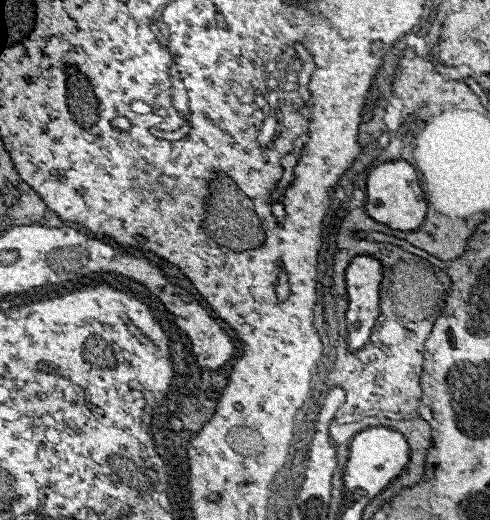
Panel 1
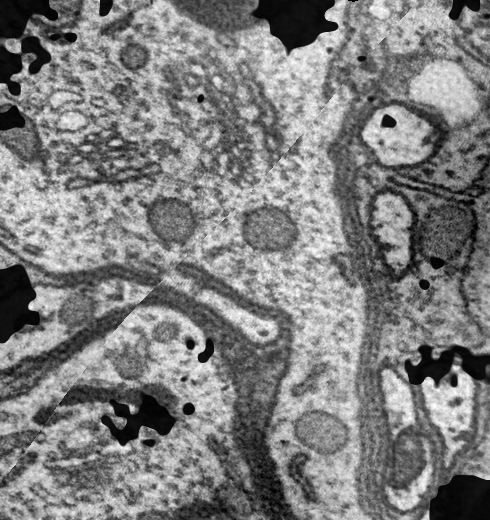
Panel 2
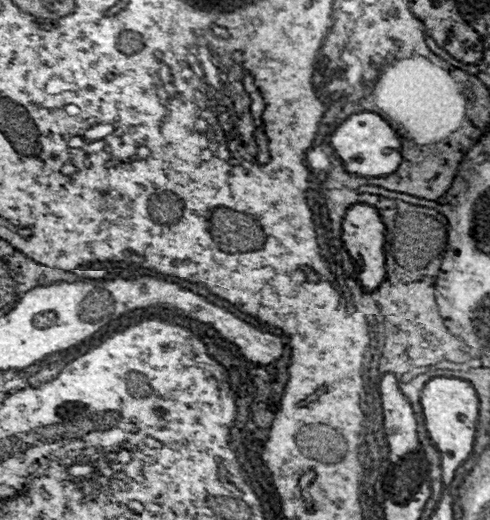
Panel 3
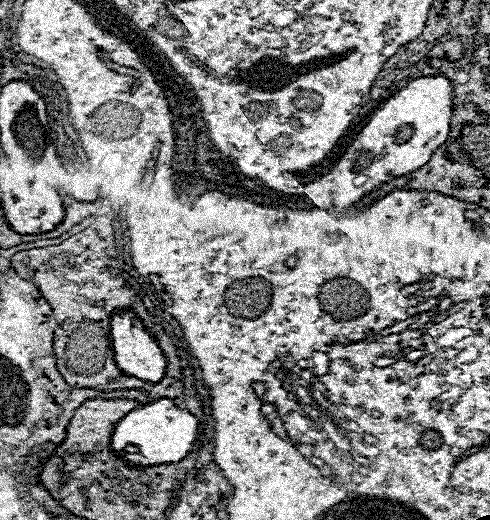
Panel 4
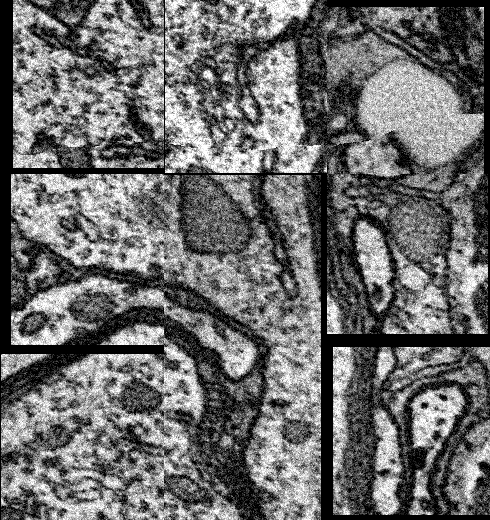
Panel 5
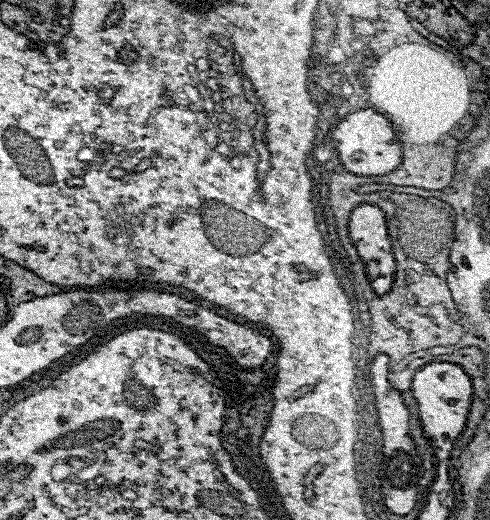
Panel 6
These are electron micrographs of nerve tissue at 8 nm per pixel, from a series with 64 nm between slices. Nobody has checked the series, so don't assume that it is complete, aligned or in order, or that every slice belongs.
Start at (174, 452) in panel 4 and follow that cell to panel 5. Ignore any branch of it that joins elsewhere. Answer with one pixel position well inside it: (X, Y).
(371, 152)

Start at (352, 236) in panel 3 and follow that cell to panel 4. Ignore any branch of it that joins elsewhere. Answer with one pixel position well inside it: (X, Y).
(136, 352)

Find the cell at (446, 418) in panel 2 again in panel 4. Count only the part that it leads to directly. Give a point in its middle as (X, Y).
(28, 204)

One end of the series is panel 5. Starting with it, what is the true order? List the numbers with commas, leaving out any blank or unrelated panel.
5, 1, 6, 3, 2, 4

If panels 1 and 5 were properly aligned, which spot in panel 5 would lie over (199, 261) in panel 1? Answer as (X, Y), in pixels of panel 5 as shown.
(207, 273)

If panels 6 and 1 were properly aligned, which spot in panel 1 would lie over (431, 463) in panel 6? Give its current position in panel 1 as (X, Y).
(349, 515)

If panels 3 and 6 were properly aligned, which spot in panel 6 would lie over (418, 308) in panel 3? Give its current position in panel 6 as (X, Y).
(436, 297)

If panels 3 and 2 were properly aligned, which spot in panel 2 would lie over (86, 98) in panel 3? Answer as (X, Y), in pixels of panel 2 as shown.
(92, 112)

